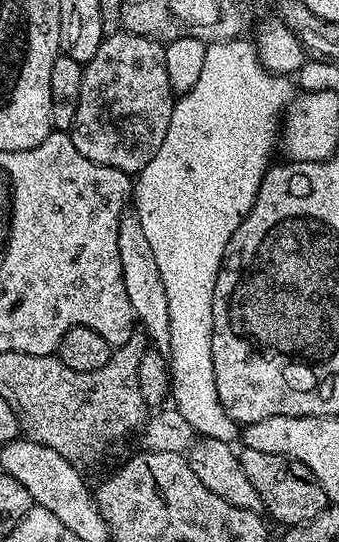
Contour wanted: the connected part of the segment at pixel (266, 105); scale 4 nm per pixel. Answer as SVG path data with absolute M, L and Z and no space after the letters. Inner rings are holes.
M250 38L226 39L206 46L201 77L191 89L176 98L161 149L157 149L153 161L149 161L145 169L137 172L133 183L133 209L137 217L141 217L141 229L145 229L149 245L153 245L153 258L157 260L161 285L165 285L165 298L169 301L170 398L174 410L189 421L196 436L231 443L240 438L241 427L217 397L217 381L213 377L213 289L225 245L229 245L233 233L237 233L241 221L245 221L253 209L261 181L272 166L279 114L294 97L296 88L288 76L274 75L264 67Z

